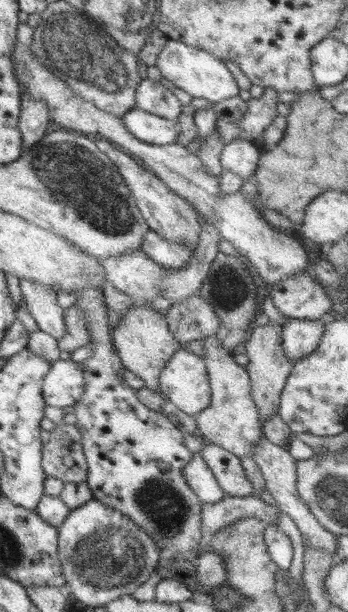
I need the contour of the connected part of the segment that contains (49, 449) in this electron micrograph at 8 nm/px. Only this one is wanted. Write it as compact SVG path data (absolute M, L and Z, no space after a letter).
M64 422L56 425L56 429L50 432L47 443L42 444L42 468L49 476L67 482L86 481L89 472L87 459L83 453L81 433L75 425Z

